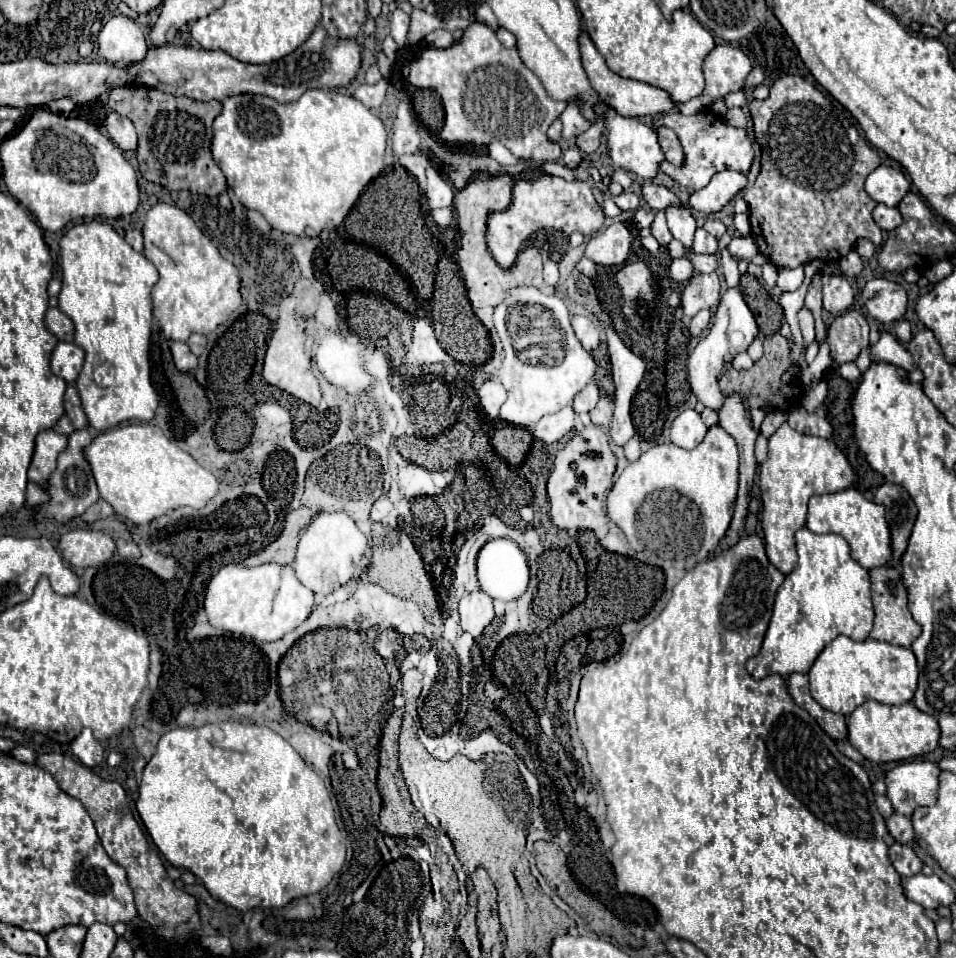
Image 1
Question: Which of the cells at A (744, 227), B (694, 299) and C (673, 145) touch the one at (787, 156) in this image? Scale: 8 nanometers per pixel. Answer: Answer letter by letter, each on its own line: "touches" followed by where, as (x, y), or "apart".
A: touches (750, 223)
B: apart
C: apart

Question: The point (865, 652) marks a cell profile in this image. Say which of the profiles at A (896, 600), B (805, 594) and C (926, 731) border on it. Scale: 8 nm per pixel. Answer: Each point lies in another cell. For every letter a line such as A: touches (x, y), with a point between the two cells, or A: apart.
A: touches (889, 642)
B: touches (830, 641)
C: touches (879, 702)

